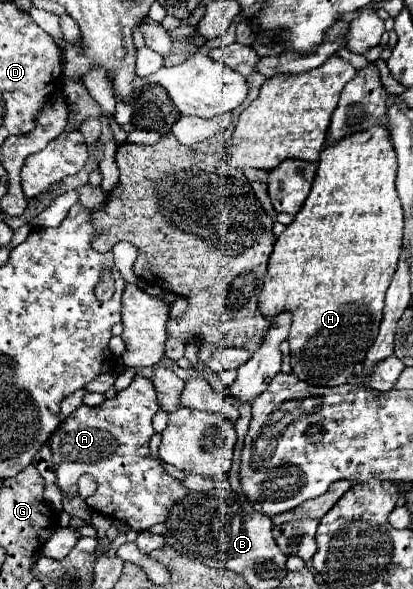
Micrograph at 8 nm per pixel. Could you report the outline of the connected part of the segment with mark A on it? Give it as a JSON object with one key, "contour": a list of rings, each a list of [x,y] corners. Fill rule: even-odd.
{"contour":[[[137,374],[125,390],[117,392],[101,406],[87,408],[81,404],[71,412],[49,440],[53,454],[51,462],[61,494],[75,498],[79,494],[79,476],[91,474],[97,482],[97,490],[87,498],[87,506],[95,512],[113,520],[123,520],[135,532],[163,522],[169,514],[169,506],[189,494],[189,490],[169,476],[149,452],[149,440],[155,434],[151,420],[157,410],[153,384],[149,378]]]}

